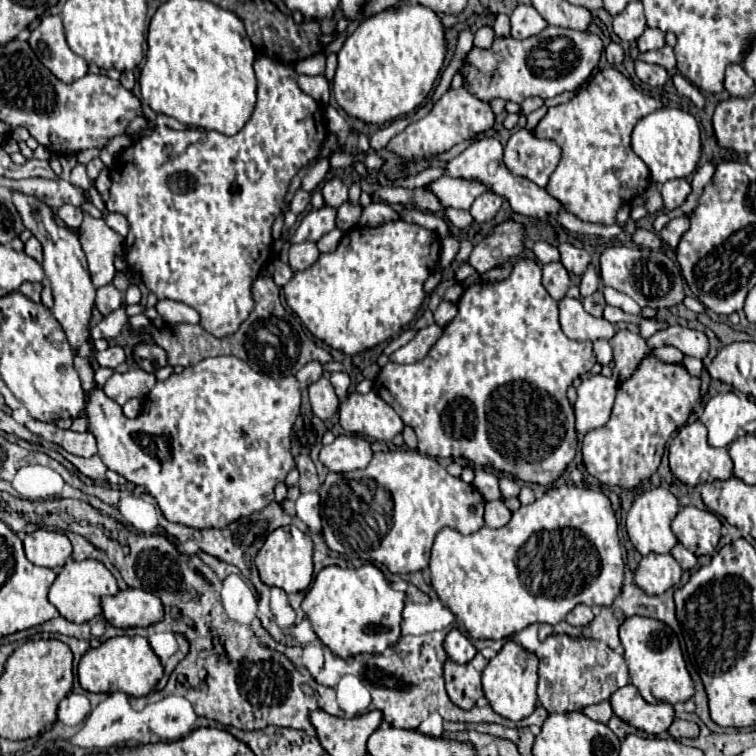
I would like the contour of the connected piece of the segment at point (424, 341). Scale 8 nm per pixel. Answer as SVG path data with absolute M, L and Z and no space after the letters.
M435 323L425 327L425 329L421 329L421 331L417 331L417 335L407 345L397 349L389 359L393 363L415 363L415 361L421 361L427 355L427 351L435 345L435 341L439 339L441 331L443 329L439 325L435 325Z

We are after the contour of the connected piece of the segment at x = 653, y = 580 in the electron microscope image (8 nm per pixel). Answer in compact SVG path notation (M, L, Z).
M649 553L639 561L635 571L635 585L647 595L663 595L667 589L679 583L681 567L671 555Z

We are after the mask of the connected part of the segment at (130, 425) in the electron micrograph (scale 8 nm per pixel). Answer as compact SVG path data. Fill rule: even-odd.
M73 351L75 369L81 377L83 389L89 397L89 431L99 445L99 457L111 469L123 475L133 485L145 487L159 503L167 521L181 523L195 529L223 529L239 517L247 517L273 501L273 489L285 481L287 473L295 467L289 451L289 437L293 423L299 415L301 387L295 377L274 379L251 369L239 357L213 357L187 367L181 375L173 373L167 381L159 381L145 397L139 417L129 419L121 407L109 399L95 383L95 369L91 357L81 357ZM153 455L161 467L153 467Z

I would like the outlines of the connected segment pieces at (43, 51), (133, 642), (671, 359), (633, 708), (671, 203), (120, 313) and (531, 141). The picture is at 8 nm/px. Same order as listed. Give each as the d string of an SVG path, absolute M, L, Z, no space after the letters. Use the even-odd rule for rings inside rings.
M47 15L41 25L31 31L29 45L39 61L63 83L73 83L87 75L87 61L71 51L63 33L59 15Z
M123 635L103 641L97 649L89 649L79 661L77 677L85 691L93 691L93 693L123 691L133 697L145 697L155 687L155 683L163 677L163 665L145 637Z
M659 347L653 349L653 357L657 357L663 363L681 363L683 361L683 353L675 347Z
M625 685L623 689L615 691L611 695L611 707L613 713L627 721L629 725L645 731L645 733L653 733L659 735L663 731L667 731L675 719L675 709L669 703L657 703L651 705L647 703L635 685Z
M671 179L661 185L661 195L663 195L667 211L681 207L687 201L689 193L691 193L691 183L685 179Z
M123 301L123 305L121 305L117 311L113 311L113 313L107 315L107 317L103 317L101 323L97 323L97 325L90 329L91 338L96 340L101 338L113 339L113 337L117 337L117 335L121 333L123 325L127 323L127 319L129 319L129 315L125 313L125 301Z
M519 129L513 133L505 145L505 165L511 173L521 175L547 187L551 173L557 169L561 149L547 139L535 137L529 129Z

